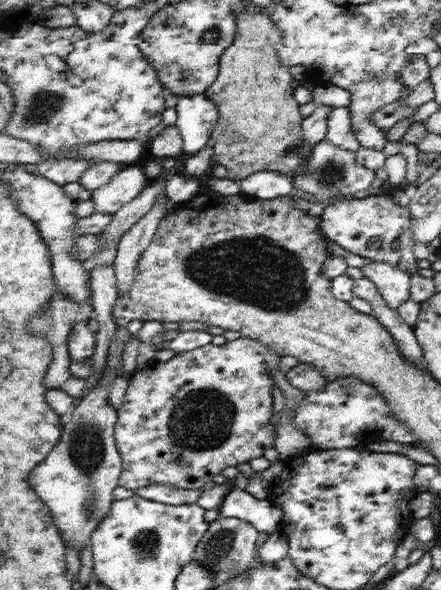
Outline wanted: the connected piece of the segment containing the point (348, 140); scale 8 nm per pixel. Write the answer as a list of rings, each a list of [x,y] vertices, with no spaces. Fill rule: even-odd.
[[[333,108],[329,116],[328,132],[324,137],[324,142],[350,153],[360,150],[360,143],[356,135],[350,133],[352,115],[350,109]]]

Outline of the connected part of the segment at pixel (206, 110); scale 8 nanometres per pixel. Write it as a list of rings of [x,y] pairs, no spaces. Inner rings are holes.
[[[204,93],[184,95],[176,107],[179,115],[175,125],[183,142],[182,153],[196,154],[208,144],[216,128],[218,107]]]

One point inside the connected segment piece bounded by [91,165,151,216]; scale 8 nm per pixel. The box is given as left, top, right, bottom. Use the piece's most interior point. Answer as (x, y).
(130, 182)

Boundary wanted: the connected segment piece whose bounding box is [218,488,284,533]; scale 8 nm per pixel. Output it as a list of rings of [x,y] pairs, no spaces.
[[[233,489],[218,508],[222,518],[249,520],[258,530],[273,533],[281,528],[284,511],[272,498],[257,499],[245,491]]]

